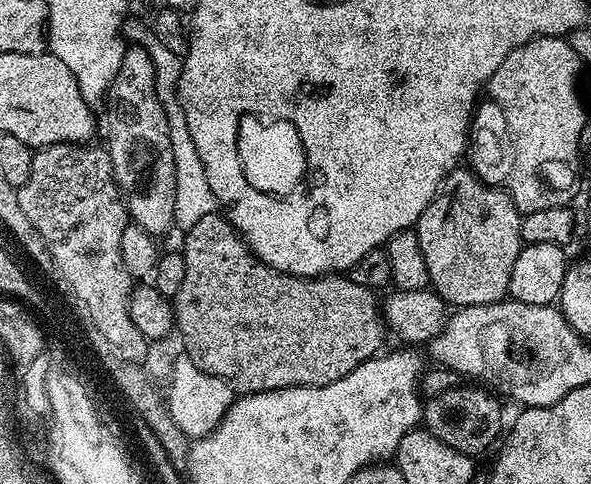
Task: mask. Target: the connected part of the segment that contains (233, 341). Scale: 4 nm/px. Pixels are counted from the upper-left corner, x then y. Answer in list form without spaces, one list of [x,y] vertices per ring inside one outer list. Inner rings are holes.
[[[219,212],[202,215],[202,219],[198,219],[198,223],[194,223],[194,227],[186,230],[183,237],[184,246],[182,246],[182,252],[186,259],[186,276],[184,276],[182,288],[178,291],[176,298],[174,298],[175,332],[178,337],[180,333],[181,339],[184,340],[183,352],[187,357],[202,371],[227,381],[237,394],[265,393],[275,389],[298,387],[299,385],[334,383],[338,379],[350,375],[350,371],[354,371],[354,367],[358,367],[362,362],[377,356],[385,348],[383,345],[384,337],[386,338],[386,326],[382,316],[382,305],[378,300],[377,294],[371,289],[354,283],[347,275],[295,277],[289,273],[279,273],[276,269],[271,269],[266,263],[259,261],[248,250],[248,244],[240,238],[240,234],[236,232],[235,227],[228,222],[227,216],[221,215]]]

